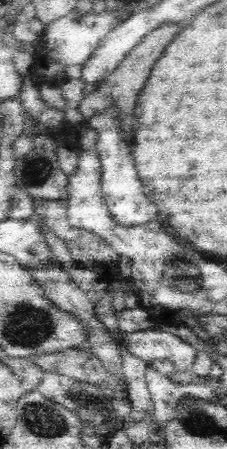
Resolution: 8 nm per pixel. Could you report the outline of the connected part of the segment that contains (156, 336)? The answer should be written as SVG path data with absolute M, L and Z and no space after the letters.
M158 325L134 334L123 333L123 340L129 351L144 362L168 359L174 363L174 370L178 372L190 373L193 370L198 350L184 339L162 330Z

